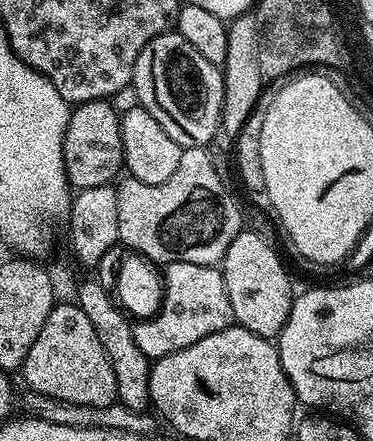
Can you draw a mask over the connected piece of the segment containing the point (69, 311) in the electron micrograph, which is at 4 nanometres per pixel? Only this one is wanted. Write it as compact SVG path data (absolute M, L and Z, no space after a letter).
M62 302L55 303L52 314L48 314L48 322L44 322L44 326L40 330L40 338L36 338L36 342L32 342L32 350L28 350L28 358L24 358L20 375L26 379L25 387L31 392L39 392L48 398L60 398L60 402L72 402L80 406L108 406L115 403L118 399L118 391L116 390L116 374L112 374L112 362L108 362L108 354L104 350L104 346L100 346L100 338L96 338L96 330L92 330L92 322L88 322L84 310L80 310L77 303L70 302L70 304L62 304Z

